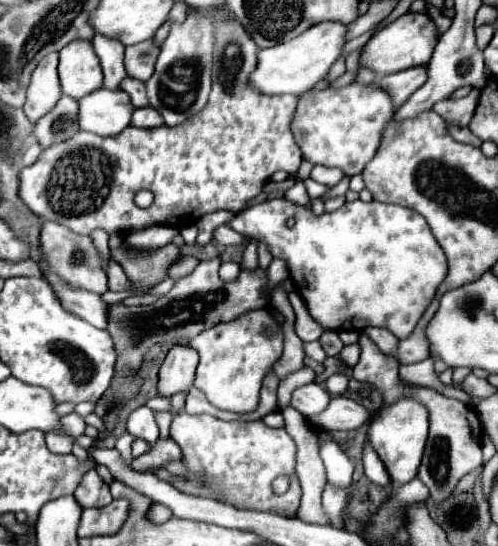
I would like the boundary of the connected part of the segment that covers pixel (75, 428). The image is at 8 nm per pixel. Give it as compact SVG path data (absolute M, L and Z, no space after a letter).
M69 414L61 422L65 422L65 428L69 432L85 432L85 420L79 414Z

